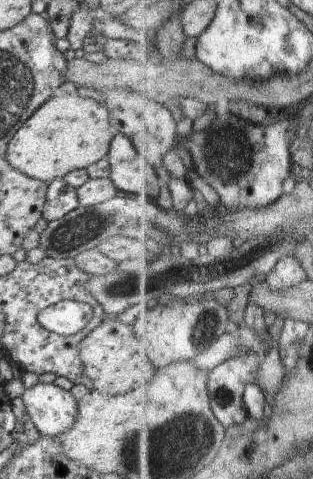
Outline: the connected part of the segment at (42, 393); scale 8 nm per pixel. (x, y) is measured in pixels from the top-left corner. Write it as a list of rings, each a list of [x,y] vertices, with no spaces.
[[[37,383],[25,389],[21,398],[24,402],[26,416],[32,421],[37,435],[58,436],[66,433],[70,427],[74,427],[76,417],[78,417],[78,401],[72,396],[70,390],[60,388],[53,383]]]

